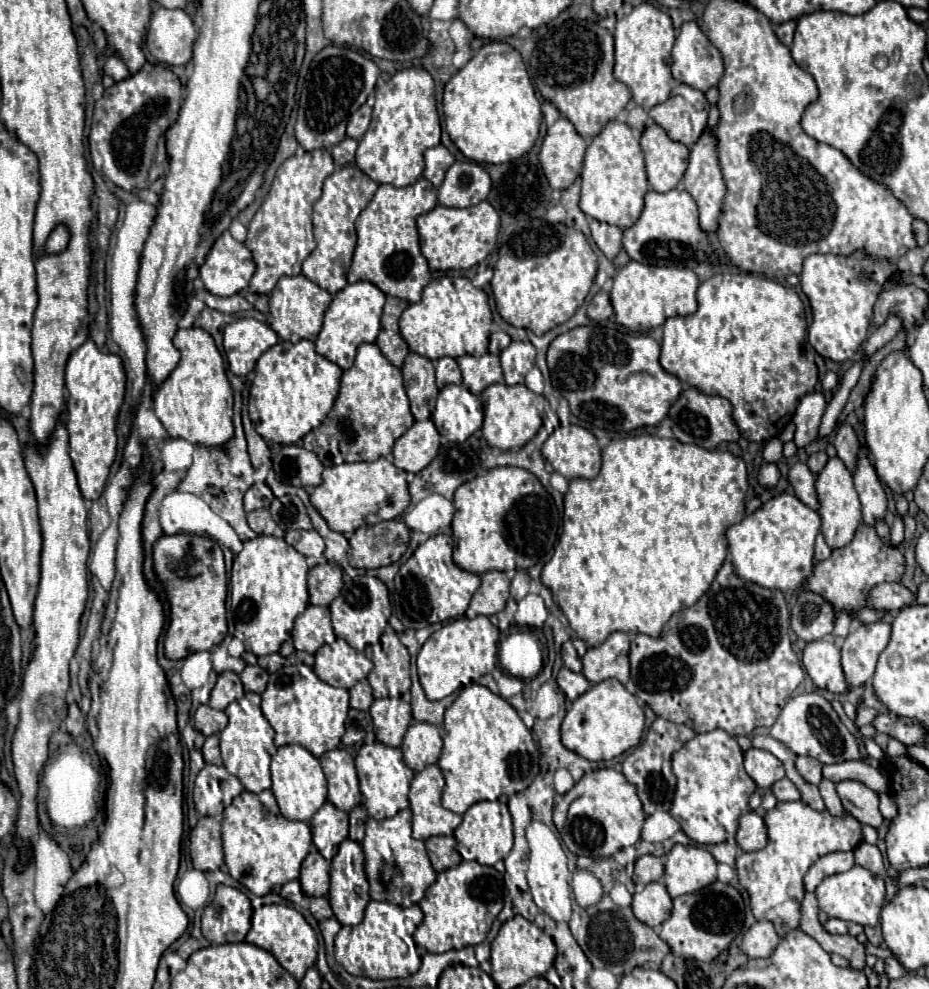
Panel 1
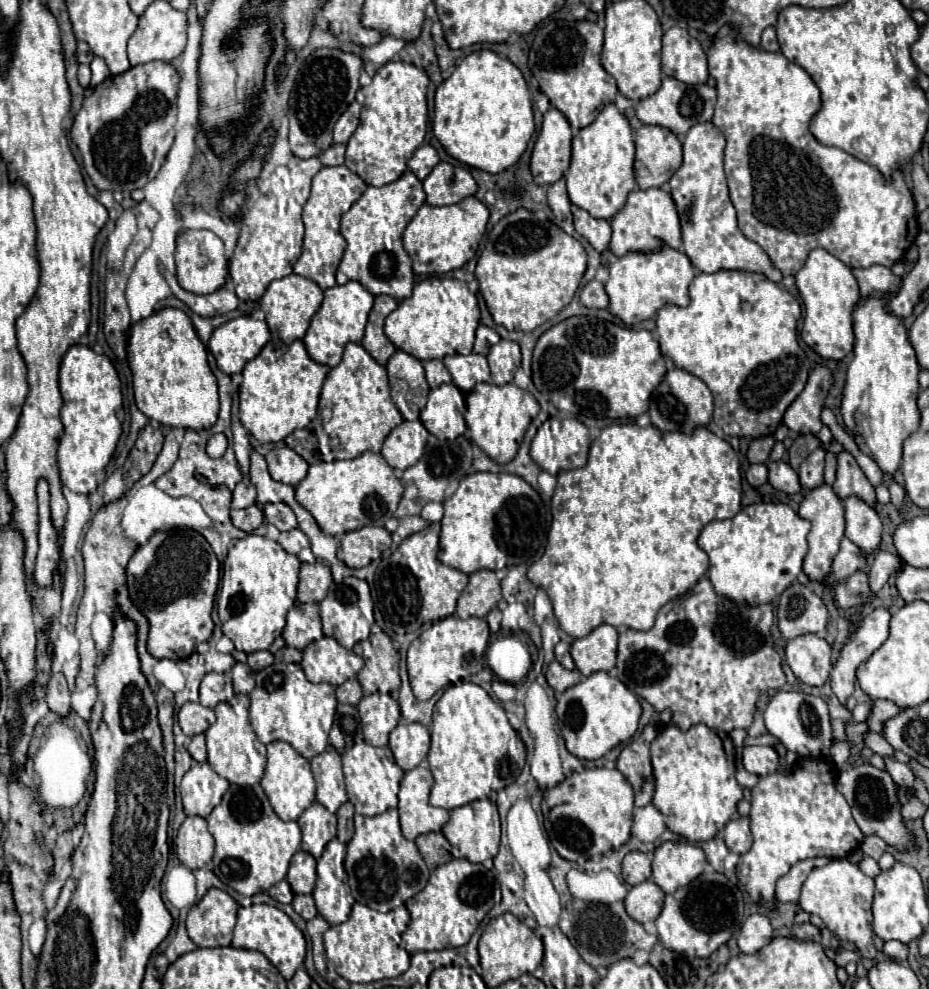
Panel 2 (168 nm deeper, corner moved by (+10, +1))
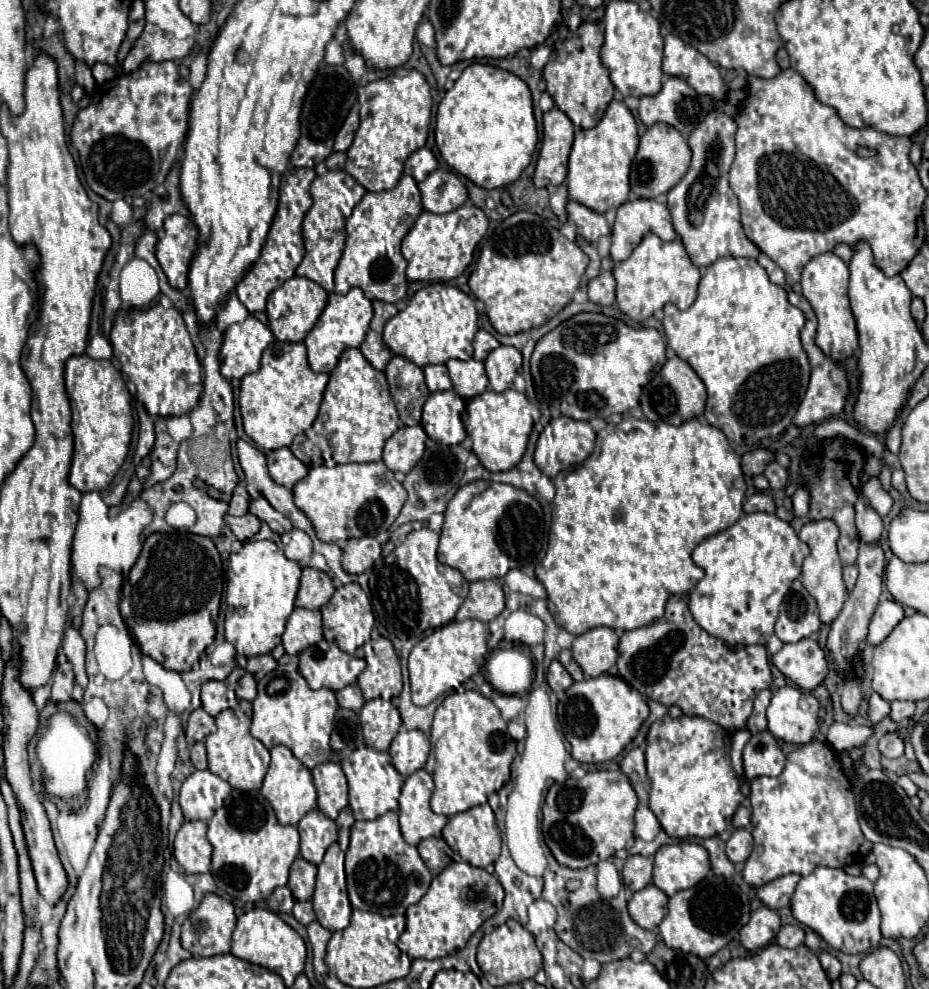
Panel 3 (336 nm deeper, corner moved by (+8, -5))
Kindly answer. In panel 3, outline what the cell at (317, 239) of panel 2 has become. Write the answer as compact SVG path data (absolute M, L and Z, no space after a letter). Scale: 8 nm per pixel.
M329 170L323 176L317 176L311 184L311 198L313 206L307 210L303 218L303 242L305 242L305 256L295 270L297 276L305 276L327 292L333 292L333 270L343 254L345 248L346 218L352 214L356 204L366 193L366 190L355 179L343 170Z

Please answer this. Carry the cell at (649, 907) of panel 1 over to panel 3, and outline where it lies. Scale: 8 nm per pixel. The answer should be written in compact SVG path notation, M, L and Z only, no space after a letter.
M655 884L645 886L643 890L635 892L629 900L629 914L631 918L645 930L653 930L659 926L667 912L667 896Z

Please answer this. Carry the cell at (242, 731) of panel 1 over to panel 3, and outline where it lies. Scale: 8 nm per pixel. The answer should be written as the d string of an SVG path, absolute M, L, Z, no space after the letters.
M241 700L238 711L227 709L225 712L221 712L215 718L217 732L213 732L205 738L209 770L213 774L221 776L223 780L227 780L237 790L259 790L270 763L269 750L250 734L250 709L252 709L251 702Z

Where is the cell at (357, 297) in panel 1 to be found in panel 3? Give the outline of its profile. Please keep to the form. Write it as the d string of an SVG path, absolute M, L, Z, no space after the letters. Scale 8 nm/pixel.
M351 288L345 296L341 294L329 294L329 302L319 316L313 330L305 336L309 366L313 372L331 372L337 366L337 360L343 350L357 348L365 340L365 332L369 330L369 322L373 318L373 306L371 300L365 298L361 288Z

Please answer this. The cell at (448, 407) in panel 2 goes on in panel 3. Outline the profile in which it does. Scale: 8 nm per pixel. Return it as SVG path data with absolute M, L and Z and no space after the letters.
M455 390L435 392L427 398L423 406L421 426L427 432L426 449L432 448L435 452L444 453L467 438L461 412L465 410L465 400L457 396Z

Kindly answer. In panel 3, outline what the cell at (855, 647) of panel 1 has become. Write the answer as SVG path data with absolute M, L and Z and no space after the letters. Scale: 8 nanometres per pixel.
M885 600L879 602L879 606L875 608L873 620L869 624L869 644L877 646L881 644L881 640L885 640L885 636L889 636L889 632L905 618L905 608L895 602L895 600Z

